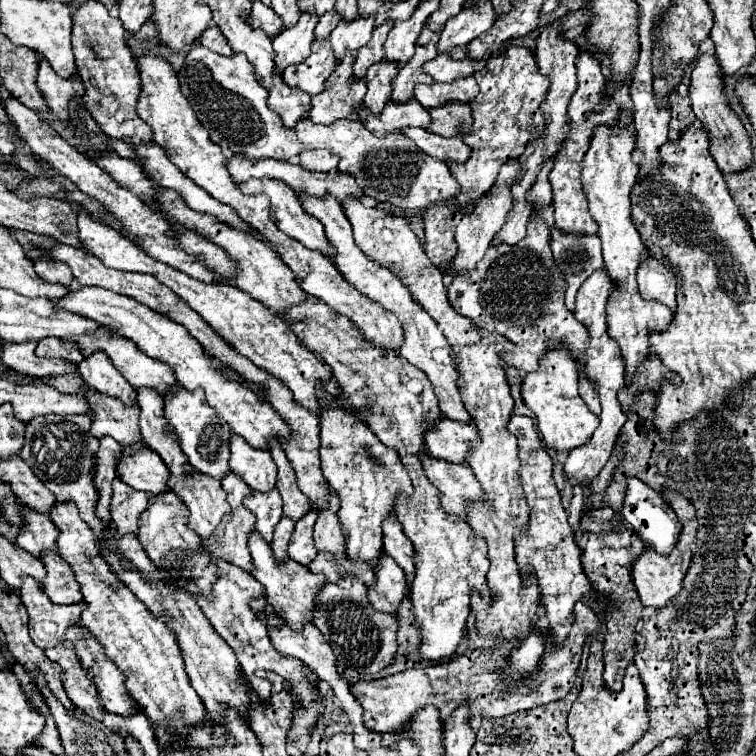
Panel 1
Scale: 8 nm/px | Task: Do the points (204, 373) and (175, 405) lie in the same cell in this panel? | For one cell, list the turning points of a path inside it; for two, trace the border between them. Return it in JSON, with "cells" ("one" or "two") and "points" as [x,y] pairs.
{"cells":"two","points":[[179,387],[184,387],[190,392],[202,389],[205,392],[205,399],[209,402],[209,405],[216,410],[217,415],[226,420],[233,433]]}

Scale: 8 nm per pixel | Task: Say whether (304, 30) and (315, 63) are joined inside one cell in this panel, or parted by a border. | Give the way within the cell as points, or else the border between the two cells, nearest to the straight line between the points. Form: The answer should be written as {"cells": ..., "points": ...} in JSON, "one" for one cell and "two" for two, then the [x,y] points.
{"cells":"two","points":[[281,74],[288,66],[291,66],[295,63],[300,63],[302,60],[305,60],[309,56],[309,53],[311,52],[313,41],[315,41]]}

